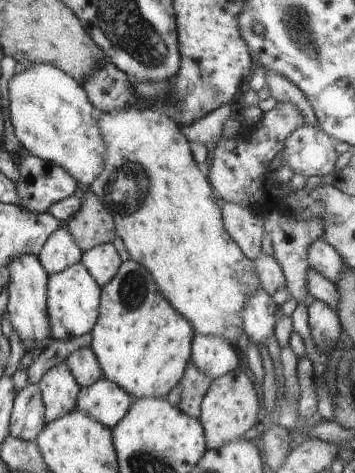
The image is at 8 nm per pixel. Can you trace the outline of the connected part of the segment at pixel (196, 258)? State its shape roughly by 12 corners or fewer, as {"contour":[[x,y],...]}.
{"contour":[[101,112],[89,185],[195,334],[237,347],[256,291],[189,141]]}

